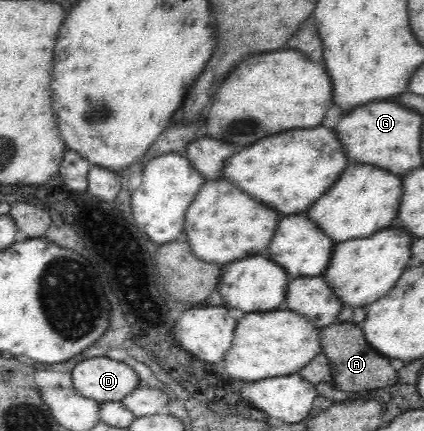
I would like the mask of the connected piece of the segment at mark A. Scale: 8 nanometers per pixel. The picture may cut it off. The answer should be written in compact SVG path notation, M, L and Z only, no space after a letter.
M335 322L319 330L318 340L331 368L331 383L337 390L356 393L381 389L397 383L397 365L382 356L365 340L362 329L355 322Z

